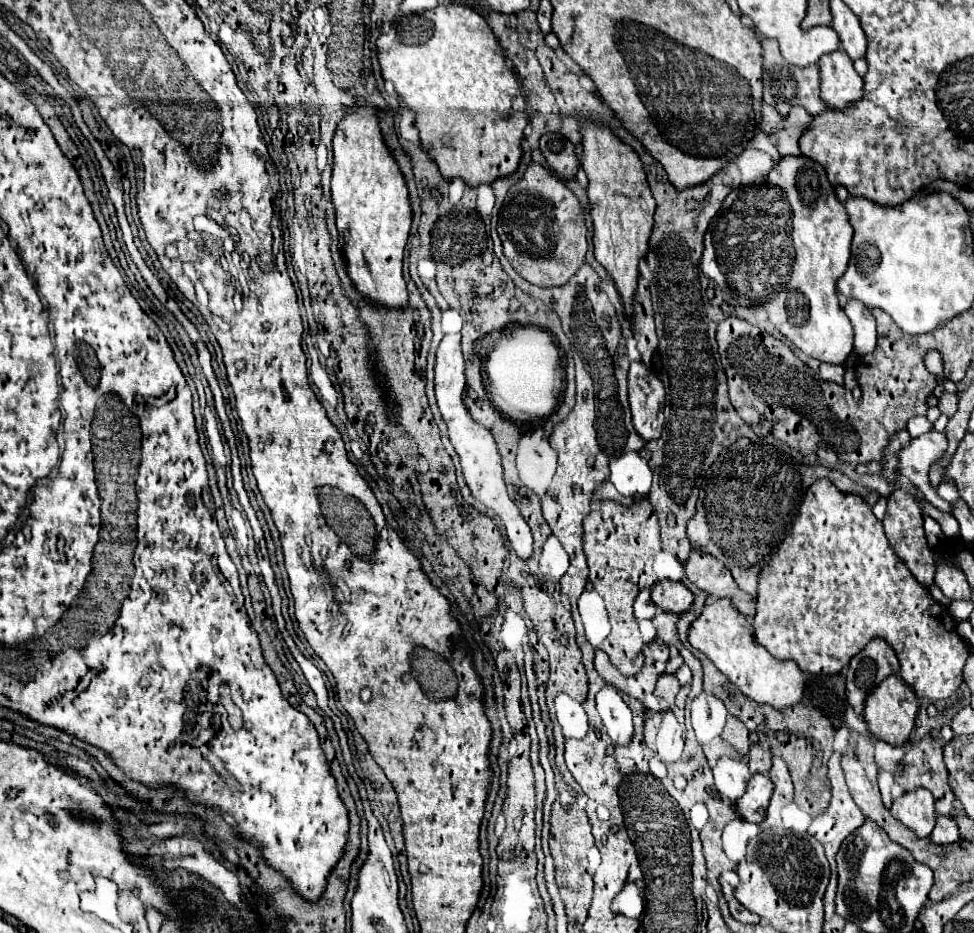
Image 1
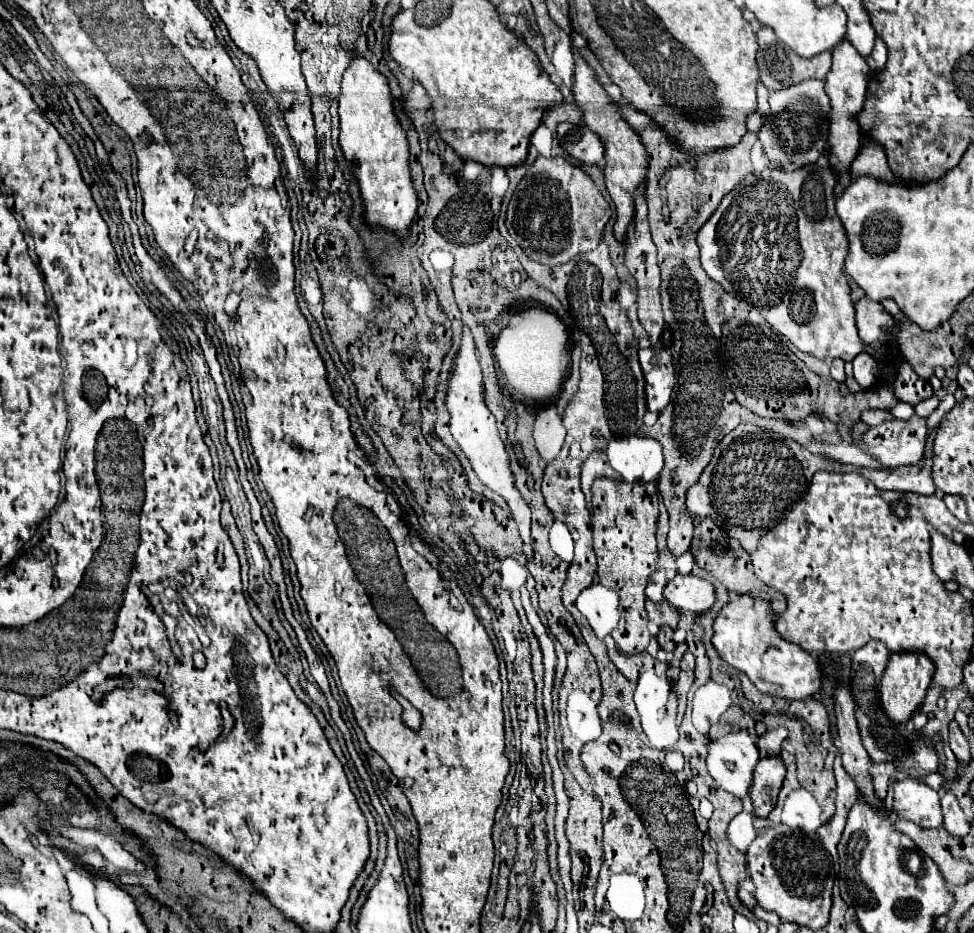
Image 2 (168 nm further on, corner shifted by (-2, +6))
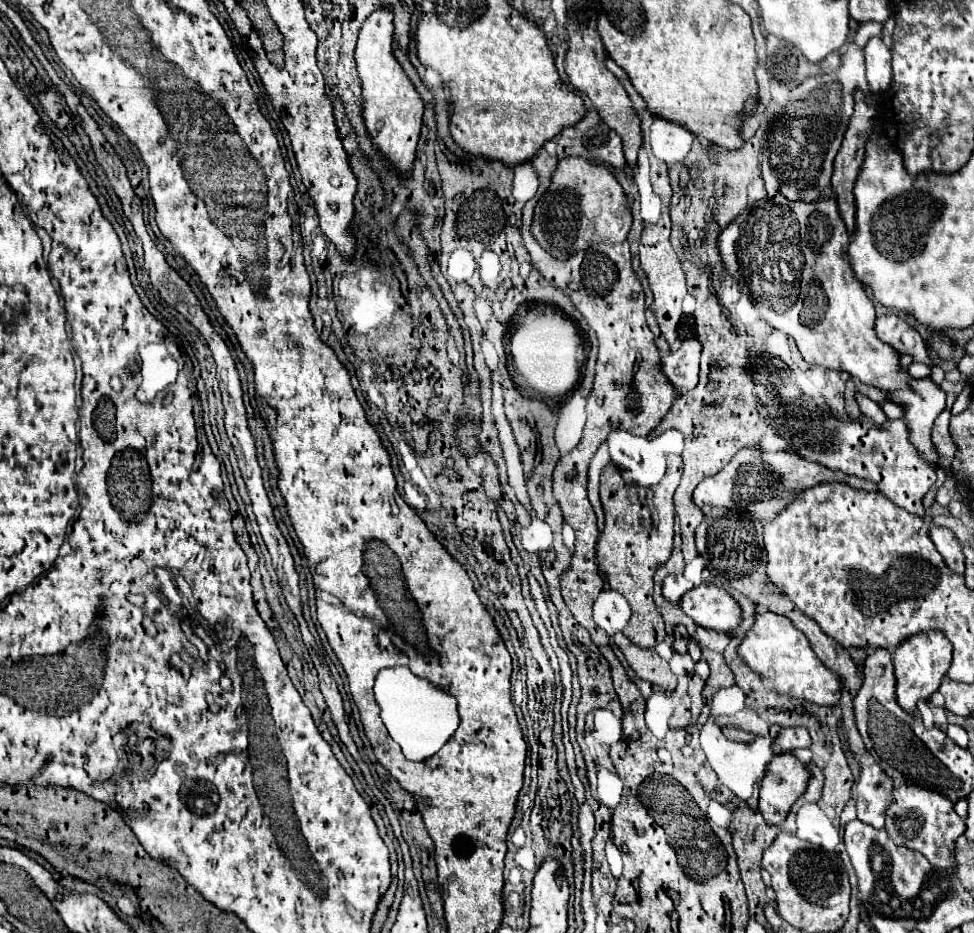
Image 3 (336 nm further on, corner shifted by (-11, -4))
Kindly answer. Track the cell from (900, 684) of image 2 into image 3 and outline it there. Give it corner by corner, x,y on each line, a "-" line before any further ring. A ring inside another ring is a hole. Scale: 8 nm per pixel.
916,634
914,638
908,638
894,650
892,662
894,662
894,676
896,676
896,702
902,706
904,712
916,714
916,704
920,700
928,700
942,684
942,678
946,676
952,660
952,646
942,638
942,634

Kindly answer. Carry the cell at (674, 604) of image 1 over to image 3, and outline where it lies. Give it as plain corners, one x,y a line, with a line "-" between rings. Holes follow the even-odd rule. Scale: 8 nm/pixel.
700,584
694,590
688,590
682,596
680,606
684,614
702,628
732,632
740,624
738,602
724,588
712,584

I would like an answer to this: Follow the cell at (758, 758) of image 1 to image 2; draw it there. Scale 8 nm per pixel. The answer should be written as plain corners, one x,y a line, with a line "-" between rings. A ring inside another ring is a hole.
775,728
775,730
767,730
761,738
759,738
759,754
761,756
777,756
781,752
781,744
783,740
789,736
789,732
785,728

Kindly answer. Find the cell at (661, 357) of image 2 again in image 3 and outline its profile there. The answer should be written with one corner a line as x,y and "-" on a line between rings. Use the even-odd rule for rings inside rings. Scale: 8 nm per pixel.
696,338
684,340
682,346
662,358
660,368
668,382
678,394
692,390
698,384
698,364
700,364
700,344

